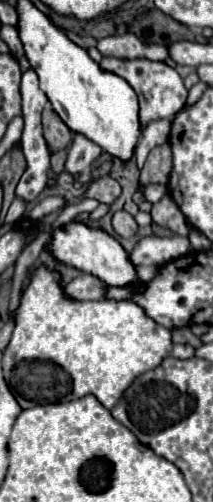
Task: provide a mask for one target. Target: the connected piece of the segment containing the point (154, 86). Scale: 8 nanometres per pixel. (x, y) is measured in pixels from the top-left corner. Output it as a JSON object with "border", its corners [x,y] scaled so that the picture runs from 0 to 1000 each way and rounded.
{"border":[[[507,114],[507,122],[469,122],[469,133],[488,141],[516,141],[516,145],[582,153],[620,169],[620,177],[638,181],[638,189],[657,197],[657,245],[667,245],[667,253],[695,241],[723,241],[723,237],[798,237],[873,205],[883,181],[854,165],[845,149],[770,125],[732,125],[732,122],[695,122],[695,118],[573,122],[573,118],[545,118],[545,114]]]}

